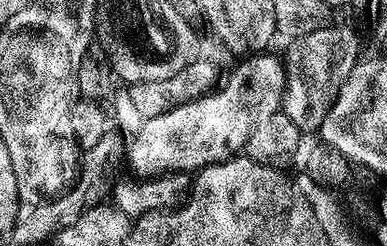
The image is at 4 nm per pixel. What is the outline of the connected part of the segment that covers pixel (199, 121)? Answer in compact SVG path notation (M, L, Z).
M259 53L254 57L248 58L235 71L235 76L227 83L227 88L223 93L210 97L210 95L204 96L201 99L195 100L185 106L178 108L172 108L171 111L162 114L161 117L153 117L152 119L144 119L138 124L137 130L134 132L135 140L130 140L129 143L129 161L131 157L131 167L136 171L136 176L139 177L166 177L172 173L198 173L205 167L212 167L215 163L223 163L226 159L230 159L242 152L246 148L249 141L249 133L253 133L253 129L258 125L260 119L270 119L280 110L282 102L282 87L284 77L282 74L282 64L278 58L274 59L271 53Z

